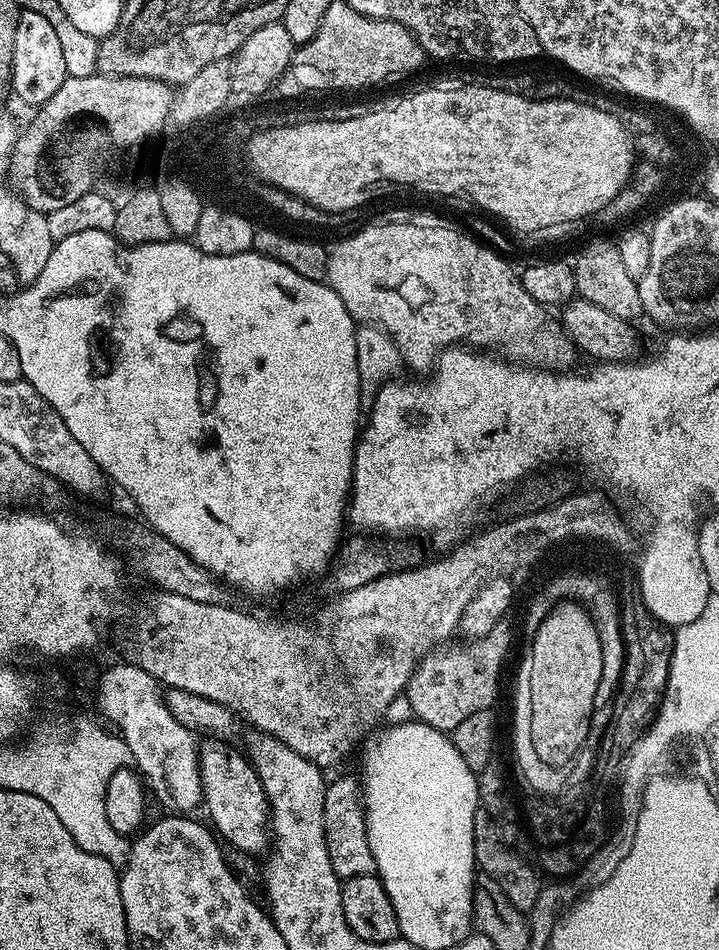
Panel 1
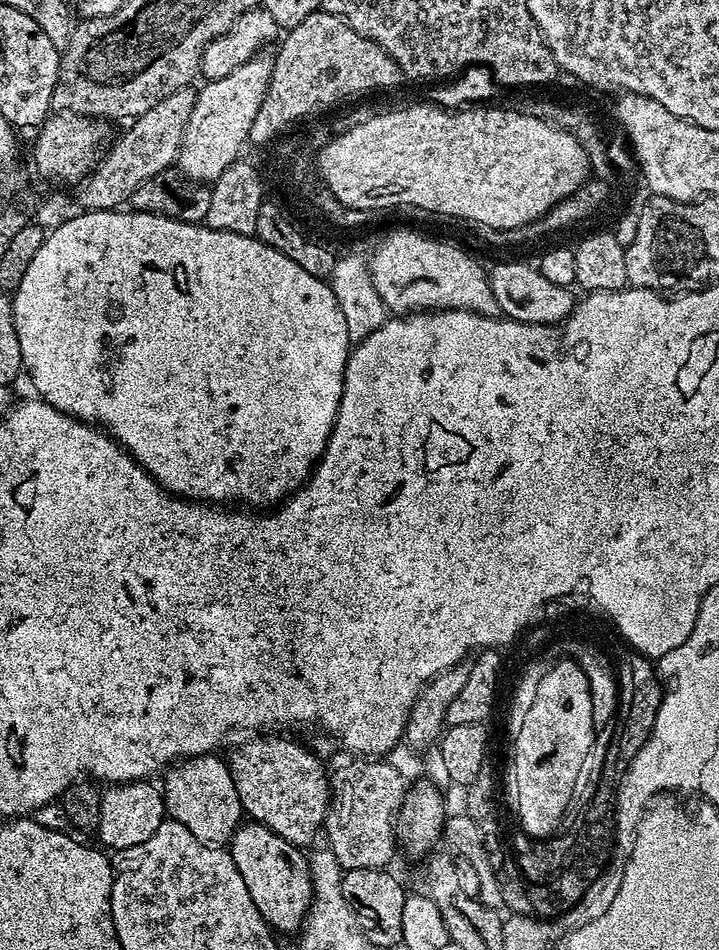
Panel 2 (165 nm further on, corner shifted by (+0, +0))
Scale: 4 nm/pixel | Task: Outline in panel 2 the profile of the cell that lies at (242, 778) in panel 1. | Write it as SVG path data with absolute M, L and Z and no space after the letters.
M244 822L237 828L230 841L230 851L258 914L269 928L280 932L299 933L312 905L312 871L308 856L297 845L286 842L274 830L257 822Z

